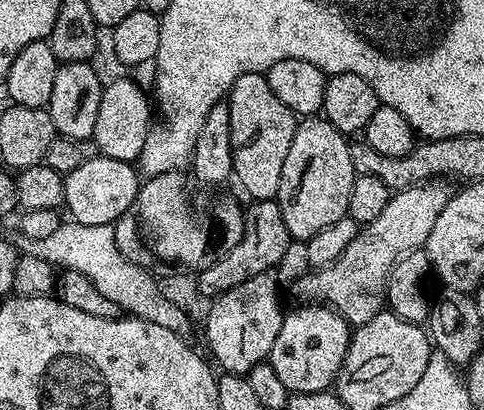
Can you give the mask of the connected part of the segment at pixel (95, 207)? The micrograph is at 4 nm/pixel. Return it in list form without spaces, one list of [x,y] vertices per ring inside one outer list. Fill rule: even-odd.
[[[101,156],[87,160],[64,175],[65,209],[70,209],[69,217],[84,225],[111,225],[118,217],[133,206],[140,185],[140,174],[131,163],[112,160]]]

